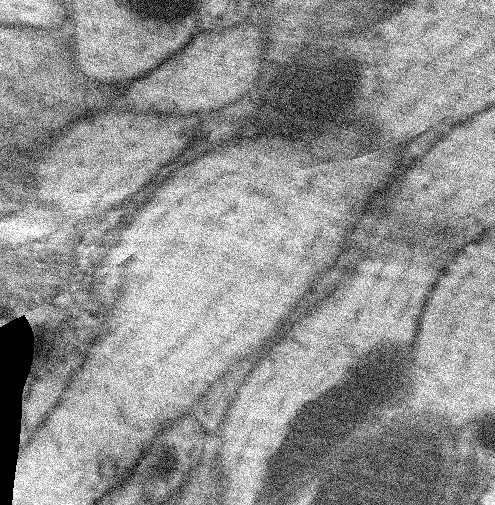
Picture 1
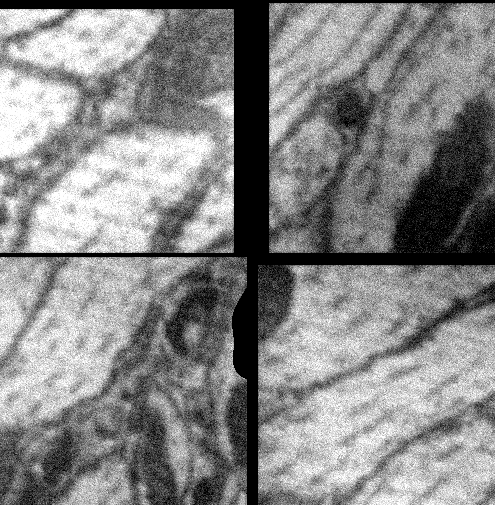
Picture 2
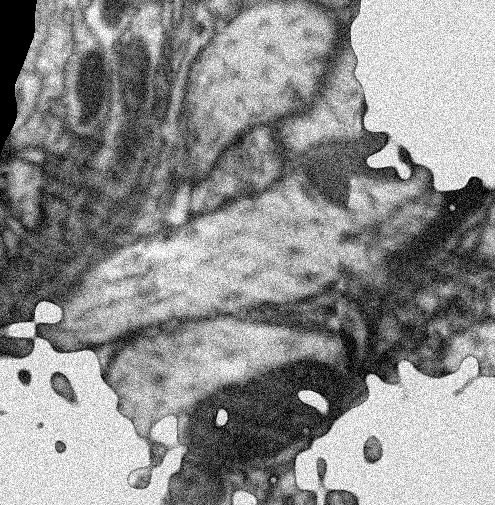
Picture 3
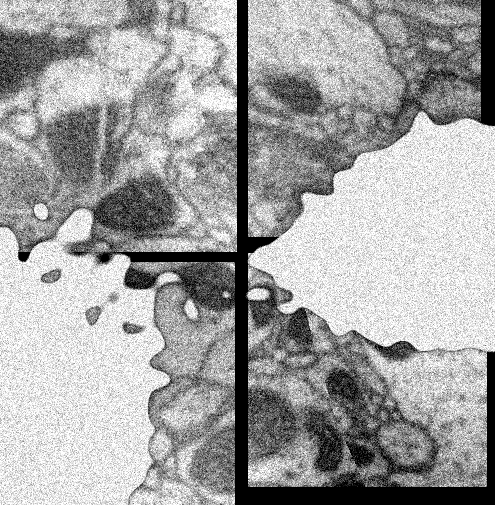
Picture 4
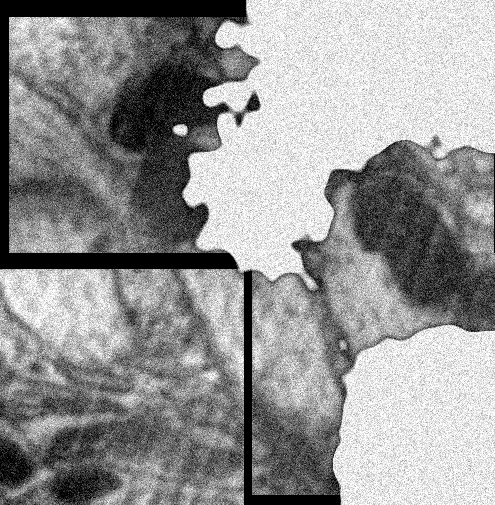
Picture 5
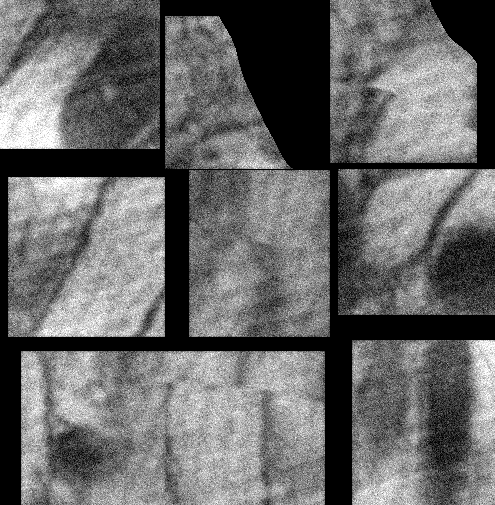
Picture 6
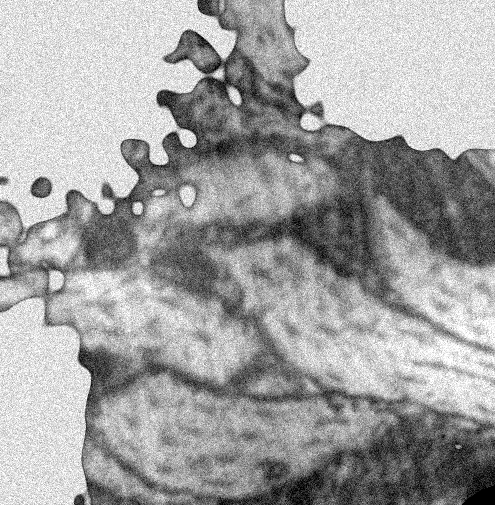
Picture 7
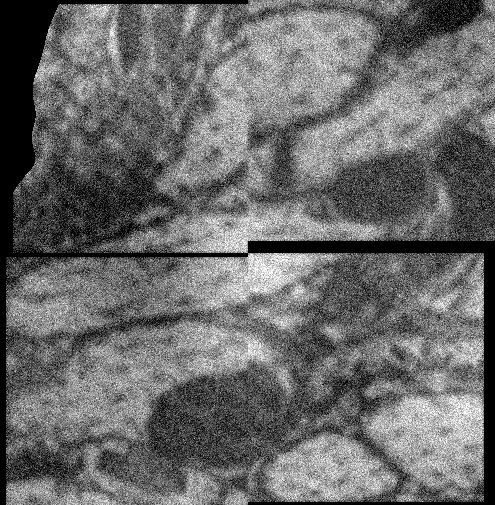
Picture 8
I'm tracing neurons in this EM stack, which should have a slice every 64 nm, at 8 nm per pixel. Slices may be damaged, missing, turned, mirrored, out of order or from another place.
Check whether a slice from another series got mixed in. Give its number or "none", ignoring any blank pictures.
4

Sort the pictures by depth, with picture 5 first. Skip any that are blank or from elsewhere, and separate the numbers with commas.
5, 3, 8, 7, 6, 2, 1

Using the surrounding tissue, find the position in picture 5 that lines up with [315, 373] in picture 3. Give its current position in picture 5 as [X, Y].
[368, 219]

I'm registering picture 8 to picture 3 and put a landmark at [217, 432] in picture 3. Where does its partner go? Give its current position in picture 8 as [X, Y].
[191, 426]

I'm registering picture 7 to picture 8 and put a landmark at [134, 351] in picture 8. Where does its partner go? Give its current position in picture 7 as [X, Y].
[464, 314]

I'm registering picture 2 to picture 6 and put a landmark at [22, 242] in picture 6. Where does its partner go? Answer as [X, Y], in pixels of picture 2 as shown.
[440, 482]

